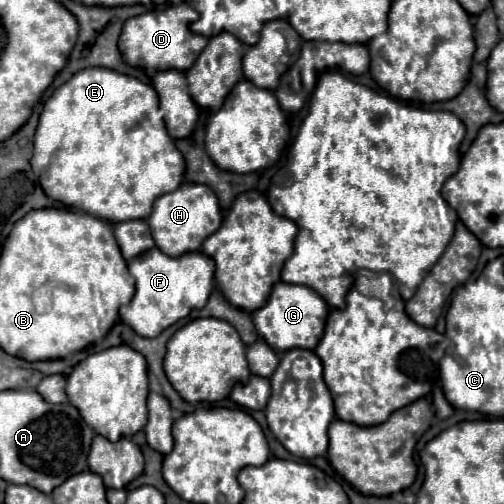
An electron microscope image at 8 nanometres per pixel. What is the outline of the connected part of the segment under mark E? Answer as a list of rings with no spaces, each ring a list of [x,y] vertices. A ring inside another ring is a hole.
[[[84,68],[54,90],[40,114],[30,164],[50,198],[110,222],[148,218],[154,200],[176,190],[186,170],[184,156],[168,136],[162,114],[158,112],[158,94],[154,94],[154,88],[110,68]]]

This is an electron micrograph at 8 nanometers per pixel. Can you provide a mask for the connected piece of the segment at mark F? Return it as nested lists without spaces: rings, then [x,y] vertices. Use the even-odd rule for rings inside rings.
[[[150,248],[128,262],[130,274],[136,278],[136,294],[130,304],[120,308],[120,318],[136,334],[154,338],[168,326],[186,318],[192,310],[206,306],[214,284],[214,260],[202,252],[188,252],[178,258],[164,254],[160,248]]]

